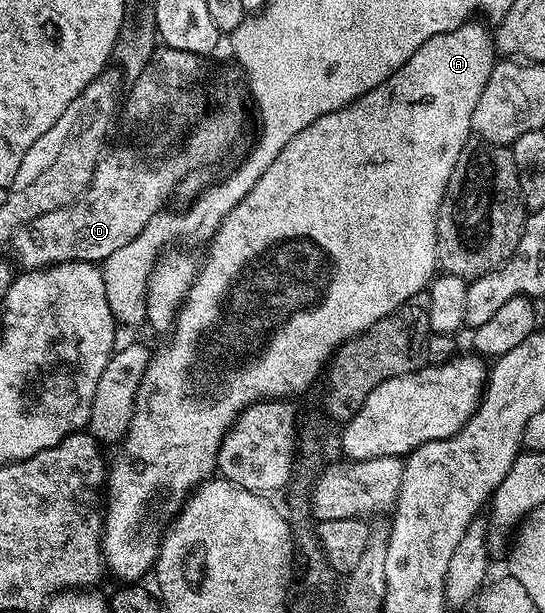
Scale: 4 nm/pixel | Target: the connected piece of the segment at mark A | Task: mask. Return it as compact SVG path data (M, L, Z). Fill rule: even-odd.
M467 21L461 23L456 29L452 29L448 33L440 33L434 35L428 41L424 41L424 45L420 45L420 49L416 49L416 53L412 53L412 57L408 57L408 61L404 61L404 65L400 65L400 69L396 69L392 73L392 77L388 77L380 85L376 85L376 89L372 89L368 93L361 95L356 101L352 101L347 107L336 109L332 113L322 115L316 121L312 121L312 125L308 125L308 129L300 129L300 133L296 133L296 137L292 137L292 141L288 141L288 145L284 145L284 149L280 149L280 153L276 157L276 161L272 161L272 165L268 165L268 169L264 169L264 177L260 177L260 181L256 181L256 185L252 185L252 193L248 193L248 197L244 197L244 201L240 201L240 205L236 205L236 209L232 209L232 213L228 213L228 217L224 217L224 221L220 225L220 229L214 234L214 238L209 240L208 247L210 252L207 253L206 259L199 266L198 276L194 279L194 284L190 286L190 291L186 295L186 300L182 303L181 309L178 311L178 319L174 323L174 330L169 332L168 339L170 344L162 347L159 351L155 350L150 357L150 364L144 373L144 381L138 390L138 396L134 402L134 412L132 413L132 421L130 427L126 431L124 446L126 446L126 463L118 463L109 468L108 471L108 502L104 507L104 522L102 525L102 555L106 559L106 566L109 574L115 575L116 578L122 579L118 581L142 581L145 575L151 574L153 565L158 560L158 550L162 545L164 536L164 528L175 518L183 509L183 504L190 498L192 492L201 487L207 479L215 474L218 465L218 451L222 448L226 435L230 432L231 427L238 422L239 415L251 407L254 403L262 400L289 400L290 395L298 395L301 391L306 391L313 385L318 377L318 373L323 372L324 366L329 362L331 355L350 339L354 339L360 333L364 333L372 325L376 325L376 321L380 321L384 317L388 317L388 313L392 313L400 305L404 305L404 301L411 299L413 295L423 294L429 288L431 279L435 278L436 272L439 270L438 265L438 234L436 233L436 225L438 224L438 210L442 204L442 198L446 192L448 181L452 177L452 169L456 169L456 161L460 157L460 153L471 142L472 139L472 113L476 113L476 101L480 101L480 93L484 93L484 85L488 85L488 77L492 73L496 62L496 48L494 46L494 36L491 28L481 27L475 21Z

